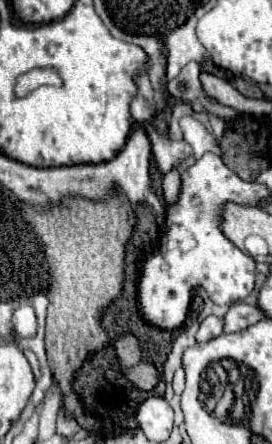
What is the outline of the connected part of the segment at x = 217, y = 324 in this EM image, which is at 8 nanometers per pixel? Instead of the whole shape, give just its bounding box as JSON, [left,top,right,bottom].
[197,315,223,341]

